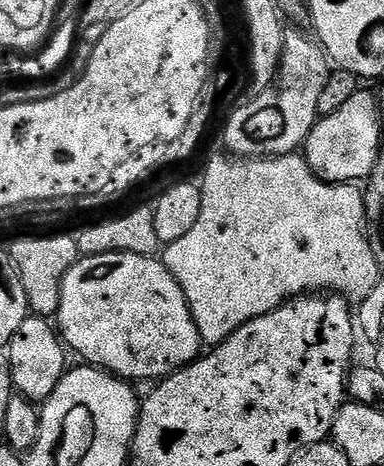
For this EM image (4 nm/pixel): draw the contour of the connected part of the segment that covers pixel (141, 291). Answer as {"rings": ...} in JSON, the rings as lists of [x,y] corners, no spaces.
{"rings":[[[117,251],[79,258],[62,282],[56,327],[63,344],[73,354],[75,351],[82,358],[79,360],[85,361],[91,367],[100,367],[127,381],[135,381],[134,379],[161,381],[167,375],[181,371],[193,363],[199,358],[204,347],[180,285],[164,266],[161,258],[149,255],[133,255]]]}

